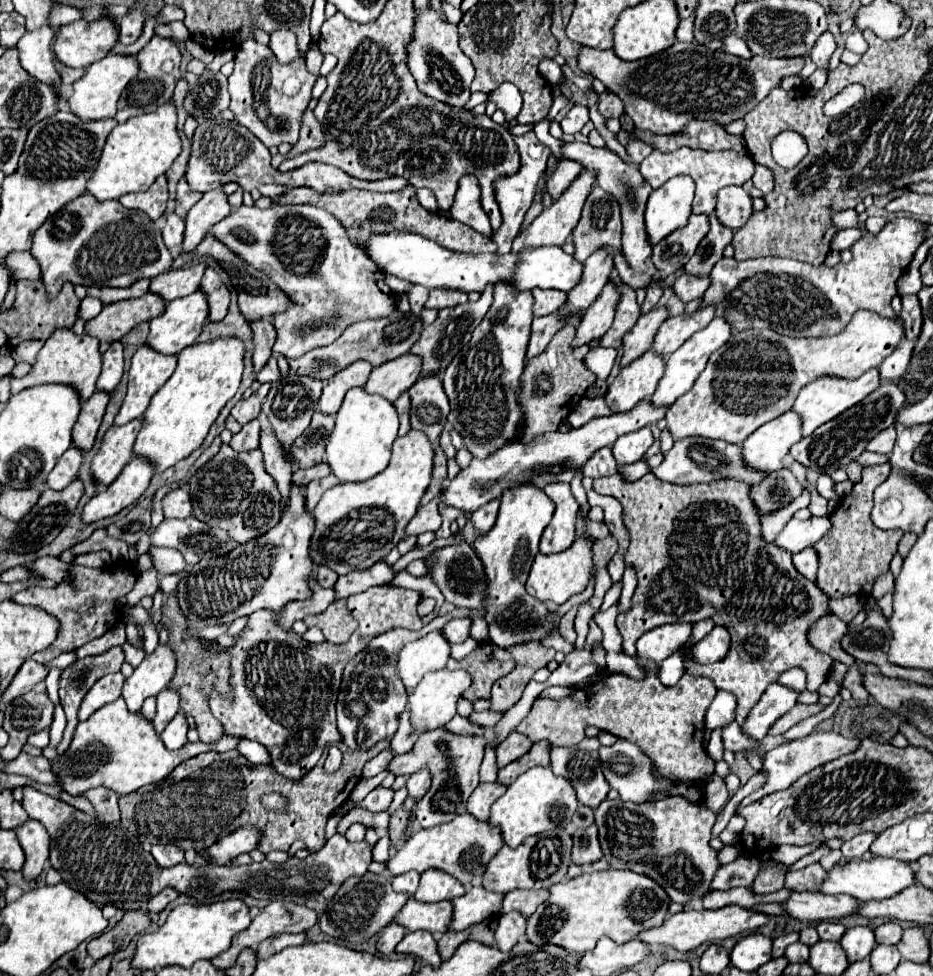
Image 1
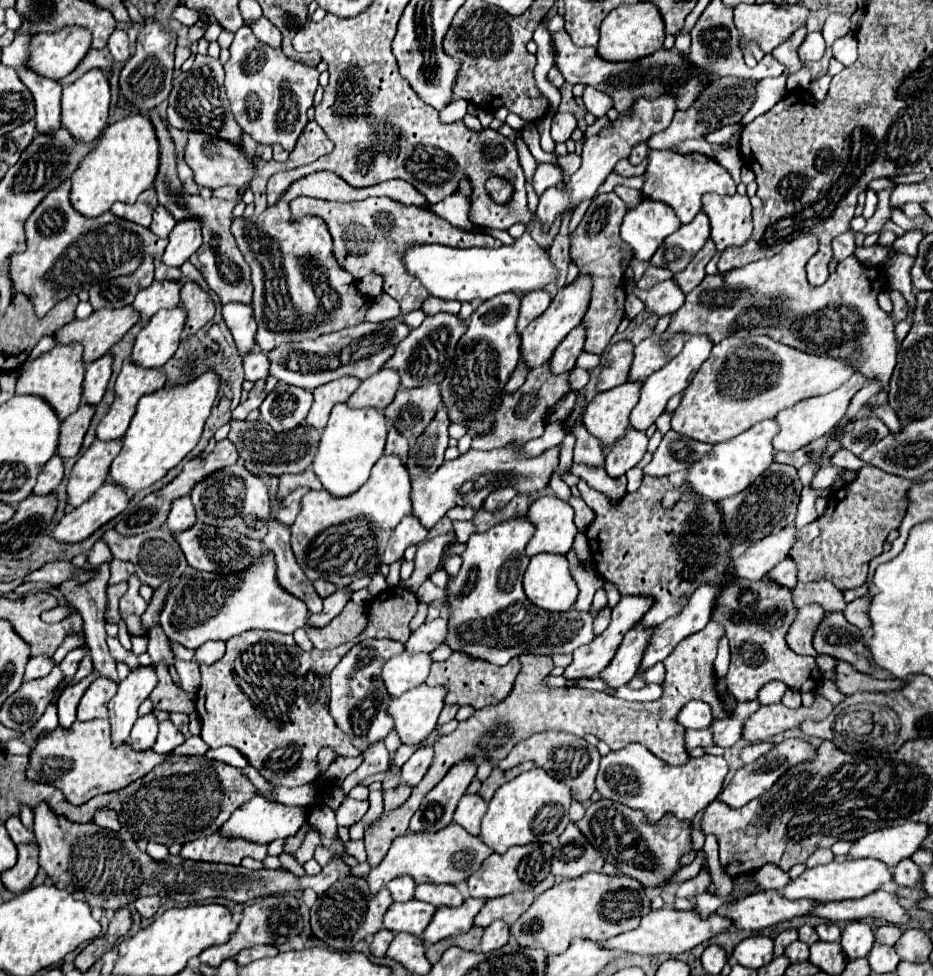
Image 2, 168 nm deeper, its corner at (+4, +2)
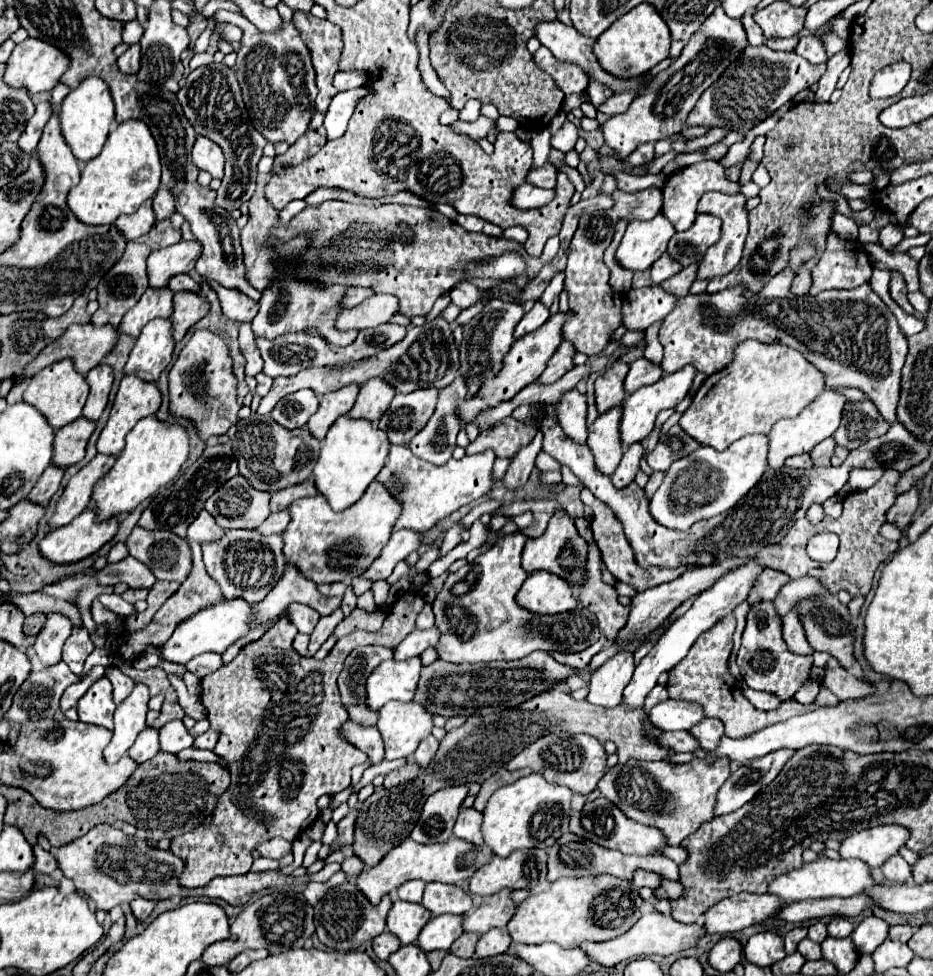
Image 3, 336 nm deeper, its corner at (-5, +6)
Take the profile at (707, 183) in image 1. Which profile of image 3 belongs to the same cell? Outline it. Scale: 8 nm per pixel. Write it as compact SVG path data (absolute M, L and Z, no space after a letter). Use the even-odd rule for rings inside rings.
M704 160L704 162L698 162L698 164L692 164L680 172L676 172L674 176L666 178L666 184L664 184L664 204L662 204L662 214L664 218L668 218L668 222L672 222L674 230L676 232L682 232L682 230L688 230L696 218L696 204L700 200L700 196L708 190L720 190L724 194L738 194L740 190L740 182L730 182L726 176L724 176L724 168L714 162L714 160Z

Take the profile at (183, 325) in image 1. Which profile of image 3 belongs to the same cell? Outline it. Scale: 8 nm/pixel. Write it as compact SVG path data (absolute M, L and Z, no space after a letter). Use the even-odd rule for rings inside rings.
M156 318L148 322L124 366L124 374L132 374L144 382L156 382L160 372L170 364L174 350L170 320Z

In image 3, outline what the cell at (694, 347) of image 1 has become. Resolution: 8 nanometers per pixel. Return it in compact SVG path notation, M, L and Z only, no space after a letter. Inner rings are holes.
M684 366L680 372L670 374L670 376L662 378L662 380L658 380L656 384L642 386L634 394L630 394L622 402L622 416L620 416L620 438L622 438L622 444L630 446L630 444L636 444L636 442L642 442L652 432L658 412L666 410L666 408L674 408L688 394L688 388L692 384L694 374L696 374L694 366Z

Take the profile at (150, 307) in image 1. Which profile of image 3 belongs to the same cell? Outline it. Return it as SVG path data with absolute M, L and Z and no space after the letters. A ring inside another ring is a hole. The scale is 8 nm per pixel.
M90 322L84 324L84 326L82 326L82 324L74 324L74 326L70 326L56 342L48 344L46 350L42 350L42 354L26 366L26 370L22 370L22 374L20 374L22 378L16 376L16 378L12 378L12 382L18 384L18 382L24 380L24 376L34 376L34 374L38 374L42 368L46 368L46 366L50 366L50 364L54 364L54 362L60 362L60 360L64 360L64 358L72 358L72 362L76 364L78 374L86 376L86 374L88 374L94 366L98 366L100 360L114 348L118 336L120 336L120 332L114 330L114 326L110 326L110 324L108 324L108 326L94 326L94 324L90 324Z

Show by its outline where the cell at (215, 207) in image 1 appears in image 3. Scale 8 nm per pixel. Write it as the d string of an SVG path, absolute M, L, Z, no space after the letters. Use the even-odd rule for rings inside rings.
M180 240L178 244L172 244L168 248L154 250L146 262L148 286L160 290L168 286L168 278L176 274L190 274L194 270L196 260L200 258L200 252L202 252L200 242L186 240Z

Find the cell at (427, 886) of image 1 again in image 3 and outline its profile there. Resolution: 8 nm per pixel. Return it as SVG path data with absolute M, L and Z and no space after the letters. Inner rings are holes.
M430 882L426 884L424 898L420 902L434 916L440 914L464 914L472 908L470 896L460 886Z

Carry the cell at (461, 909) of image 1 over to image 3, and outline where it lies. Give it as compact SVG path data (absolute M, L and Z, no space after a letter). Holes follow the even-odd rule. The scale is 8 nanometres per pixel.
M442 914L426 922L426 926L420 930L416 938L416 944L424 952L448 950L460 934L462 934L462 916Z

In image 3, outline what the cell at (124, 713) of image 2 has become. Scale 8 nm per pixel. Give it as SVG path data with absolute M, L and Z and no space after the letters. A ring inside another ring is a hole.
M136 684L132 694L116 708L114 736L110 744L104 748L104 760L108 764L118 762L130 750L136 736L146 728L148 700L150 700L148 688L144 684Z

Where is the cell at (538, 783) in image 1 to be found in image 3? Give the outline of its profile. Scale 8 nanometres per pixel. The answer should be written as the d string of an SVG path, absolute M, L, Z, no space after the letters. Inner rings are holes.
M530 774L508 786L502 786L490 796L484 808L482 836L486 846L496 856L502 858L520 848L548 850L564 832L568 832L570 798L572 798L570 788L550 784L540 774Z

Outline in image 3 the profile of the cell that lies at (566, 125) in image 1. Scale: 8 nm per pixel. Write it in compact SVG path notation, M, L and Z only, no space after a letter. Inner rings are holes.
M566 120L562 124L562 128L550 138L550 146L566 154L566 152L574 150L576 140L578 140L578 126L574 126L570 120Z

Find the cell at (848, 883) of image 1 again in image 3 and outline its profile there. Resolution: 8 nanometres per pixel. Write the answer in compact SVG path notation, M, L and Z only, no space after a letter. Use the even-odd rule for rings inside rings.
M818 858L810 864L802 864L802 868L796 868L796 870L790 870L788 874L776 876L768 884L768 892L776 894L786 904L790 904L790 902L808 900L808 898L832 898L832 896L850 898L850 896L862 894L864 888L874 886L874 884L876 882L870 876L870 868L860 860L826 860L826 858Z

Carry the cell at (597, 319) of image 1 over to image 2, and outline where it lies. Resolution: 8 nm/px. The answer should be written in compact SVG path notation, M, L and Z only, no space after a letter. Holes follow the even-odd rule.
M583 326L573 328L565 340L557 346L553 358L551 358L551 372L553 374L561 374L567 372L575 366L577 356L583 352L583 342L585 342L585 330Z

